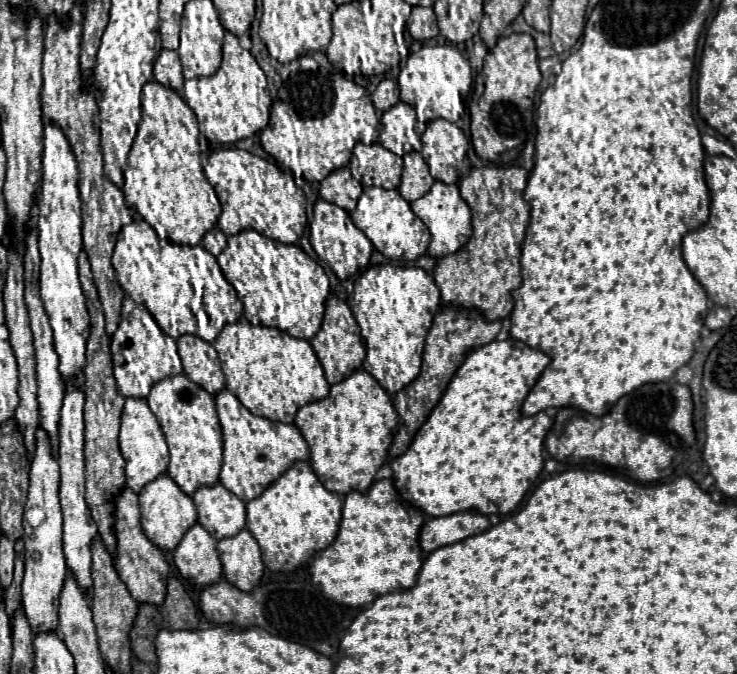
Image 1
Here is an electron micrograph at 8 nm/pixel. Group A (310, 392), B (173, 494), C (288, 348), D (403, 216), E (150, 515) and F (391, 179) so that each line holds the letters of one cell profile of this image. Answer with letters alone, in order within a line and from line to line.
A C
B E
D
F

